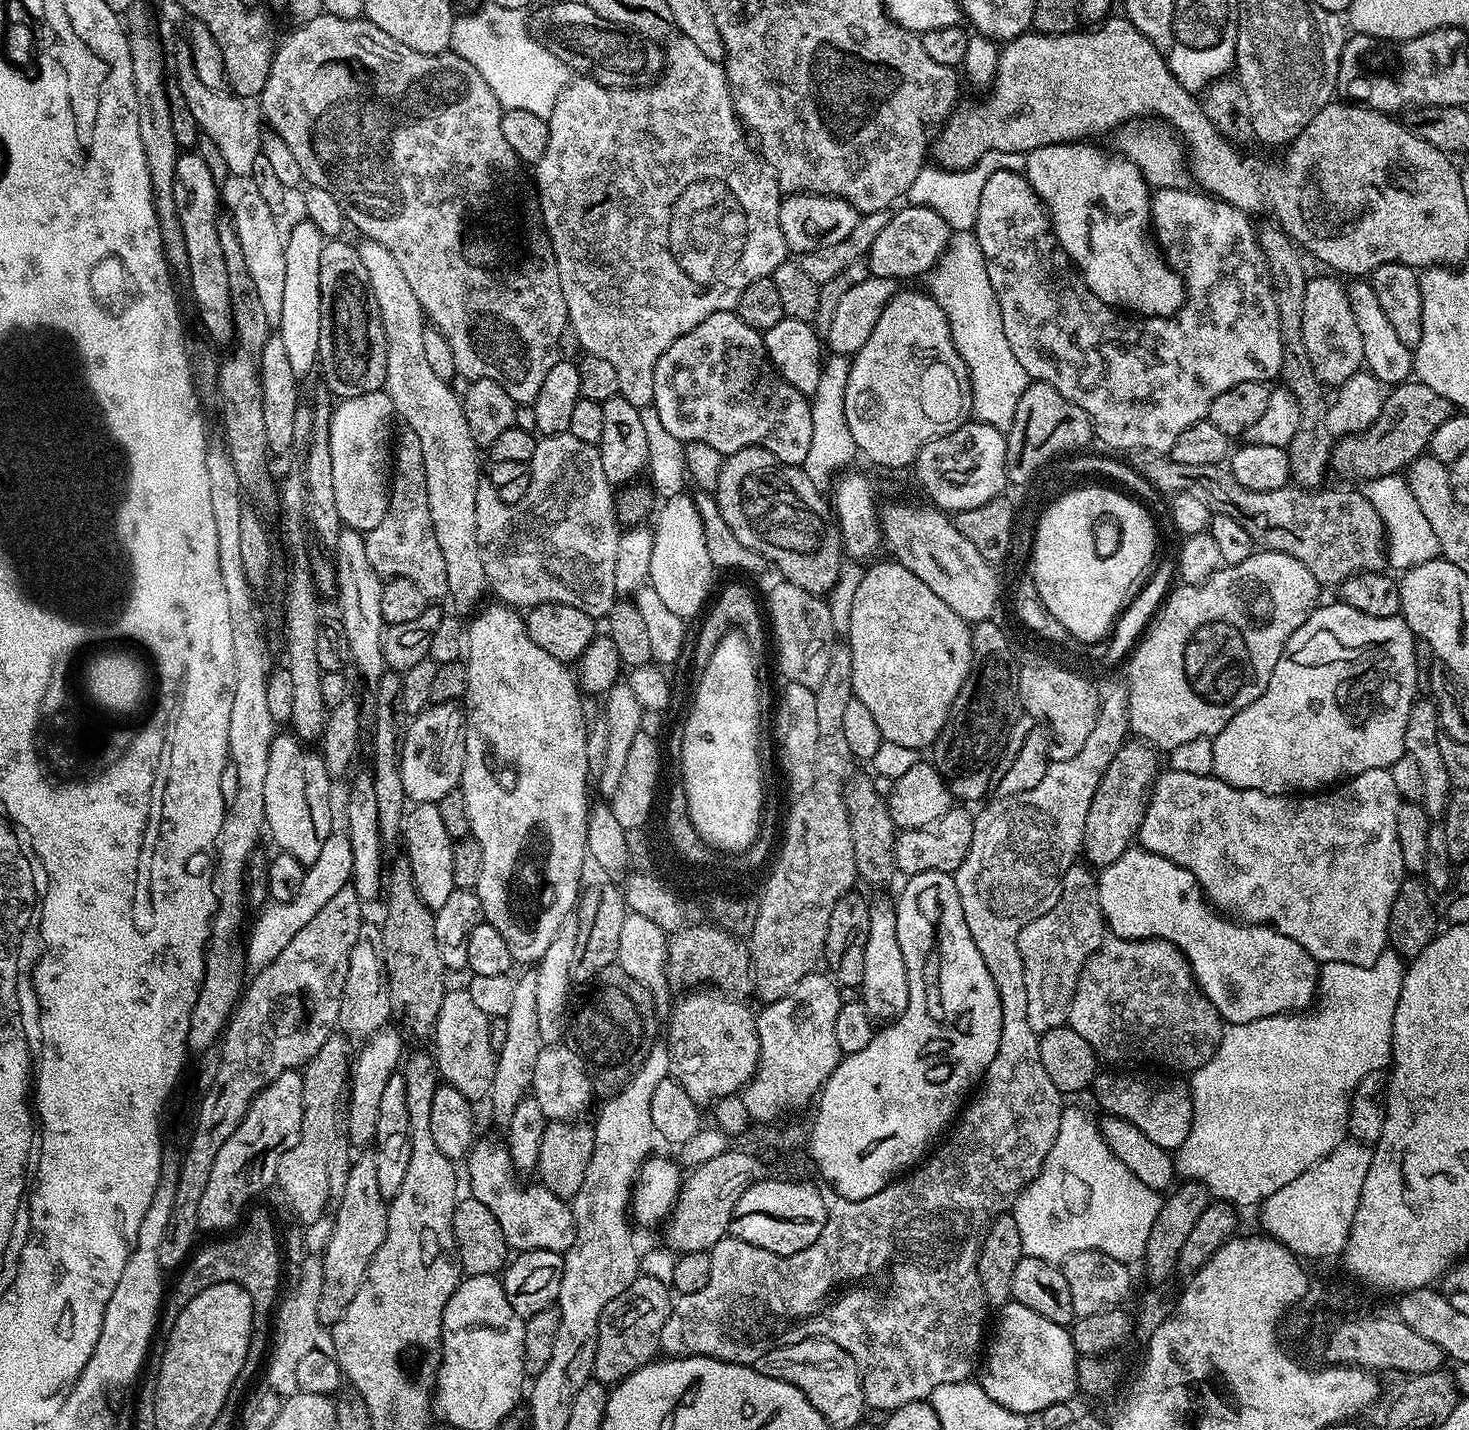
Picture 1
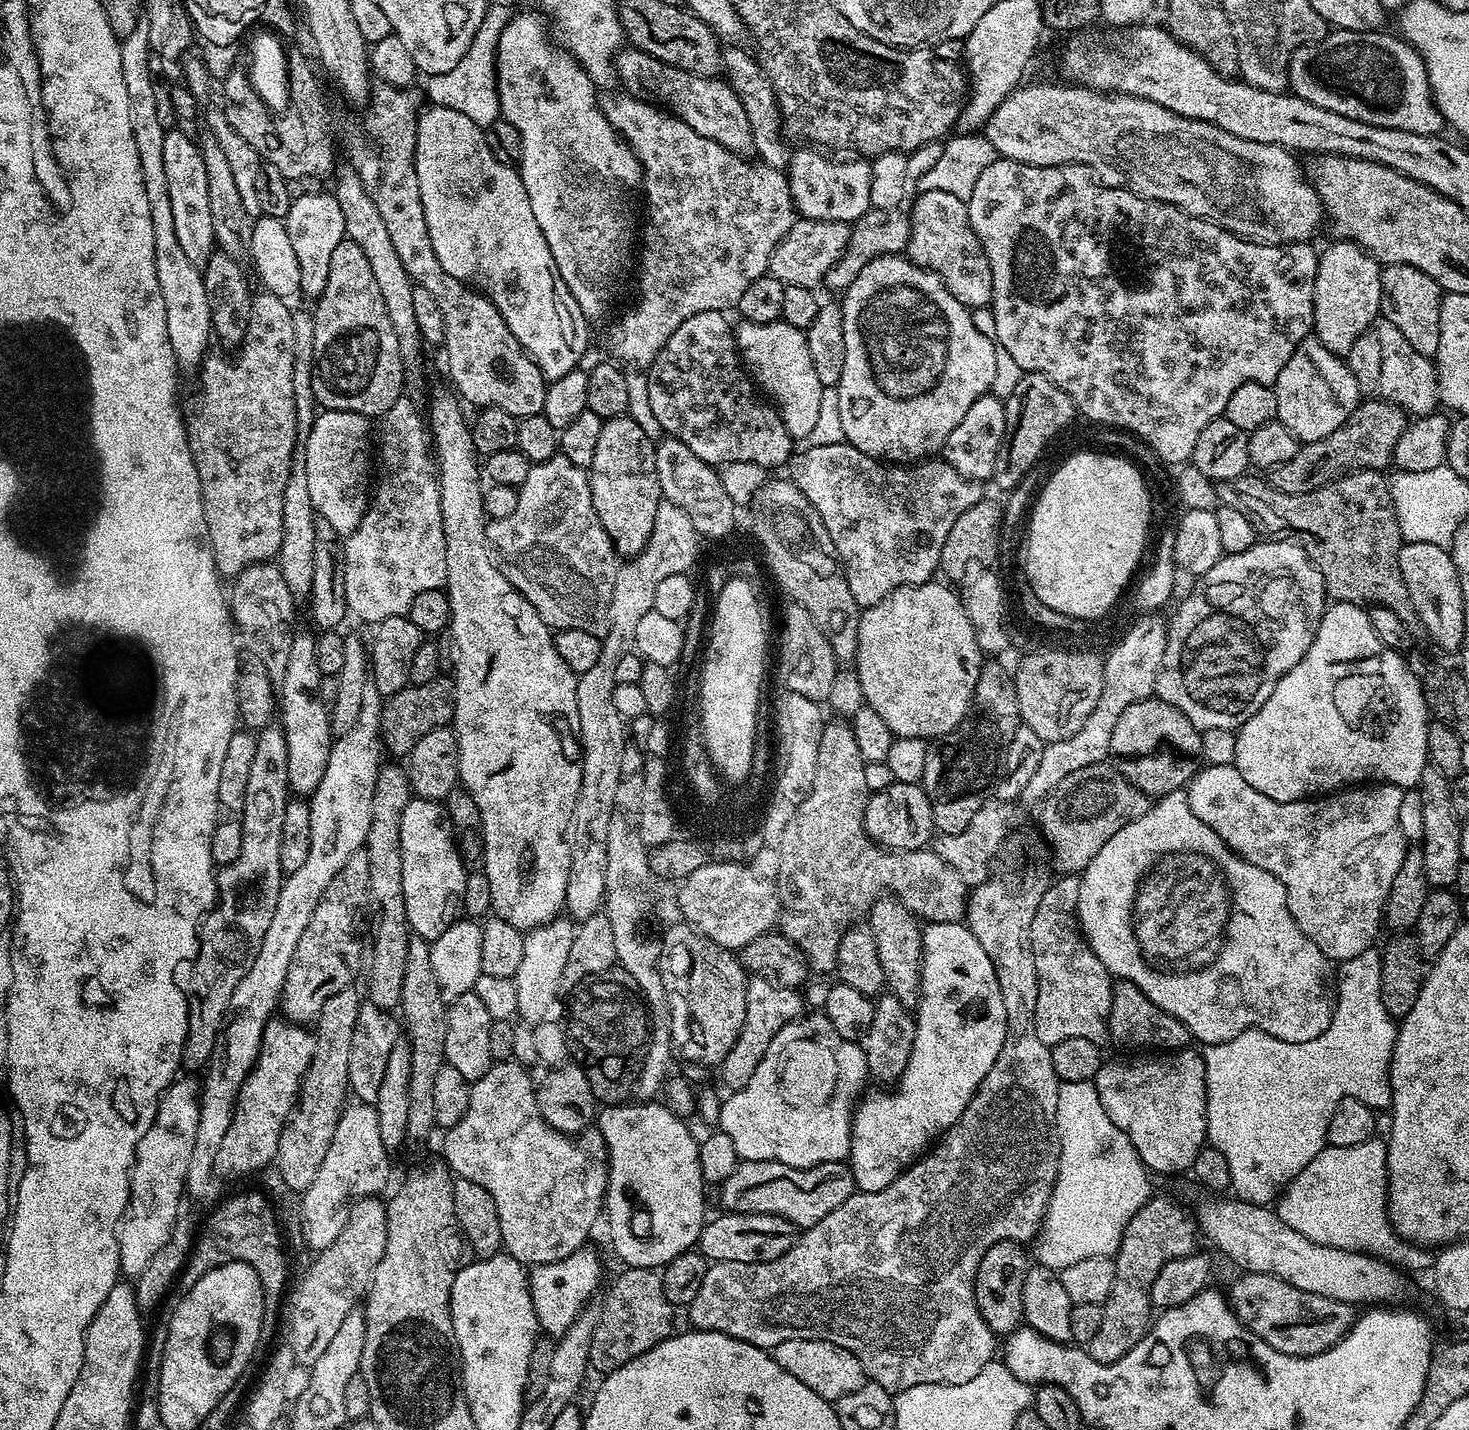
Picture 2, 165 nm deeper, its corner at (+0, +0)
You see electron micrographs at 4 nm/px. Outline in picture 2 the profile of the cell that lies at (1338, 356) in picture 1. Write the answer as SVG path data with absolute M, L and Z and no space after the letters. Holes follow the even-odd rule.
M1350 240L1332 242L1325 252L1319 253L1318 274L1314 278L1315 336L1326 350L1346 354L1358 338L1377 323L1382 302L1382 265L1363 248Z

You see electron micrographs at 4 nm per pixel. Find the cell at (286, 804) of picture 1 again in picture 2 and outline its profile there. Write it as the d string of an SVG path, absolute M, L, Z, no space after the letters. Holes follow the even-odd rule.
M297 631L293 635L286 674L278 681L278 723L286 734L288 786L296 794L311 794L318 782L322 782L334 739L330 708L319 696L321 674L314 654L315 641L313 633Z

